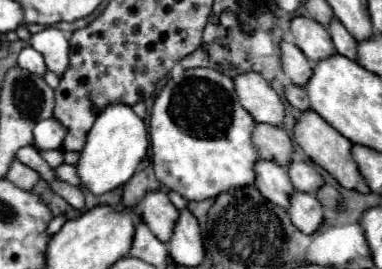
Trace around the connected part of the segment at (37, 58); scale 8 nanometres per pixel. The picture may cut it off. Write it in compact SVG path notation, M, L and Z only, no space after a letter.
M25 47L19 53L19 65L35 75L43 75L45 73L45 61L41 57L41 53L37 53L33 47Z

